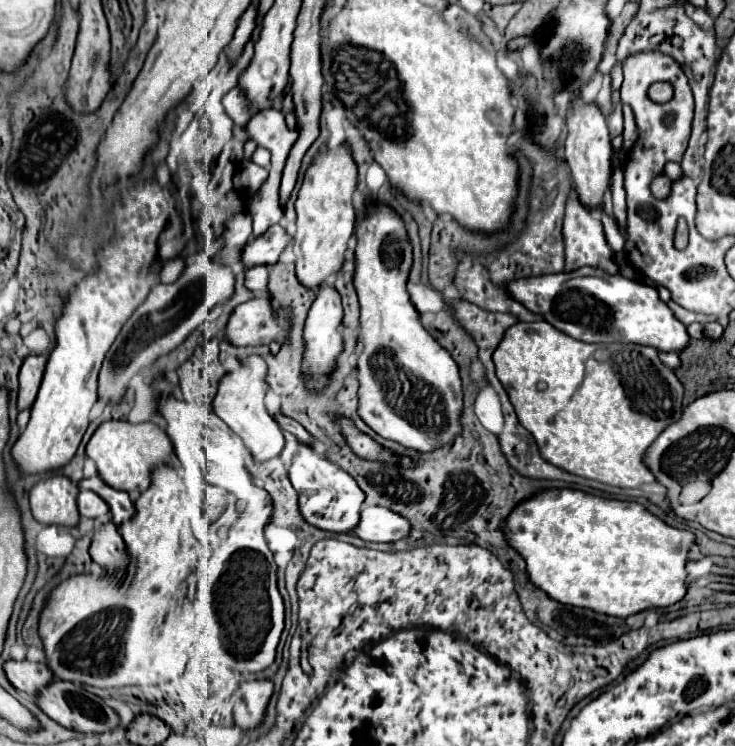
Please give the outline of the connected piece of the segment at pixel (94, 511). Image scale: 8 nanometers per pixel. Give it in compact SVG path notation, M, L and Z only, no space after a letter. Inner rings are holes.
M81 490L77 502L79 502L79 512L83 518L99 518L109 512L107 502L89 490Z

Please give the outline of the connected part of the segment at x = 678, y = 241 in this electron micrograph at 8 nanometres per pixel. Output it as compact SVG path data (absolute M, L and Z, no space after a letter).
M679 218L677 230L675 230L675 248L685 250L685 246L687 246L687 222L685 218Z

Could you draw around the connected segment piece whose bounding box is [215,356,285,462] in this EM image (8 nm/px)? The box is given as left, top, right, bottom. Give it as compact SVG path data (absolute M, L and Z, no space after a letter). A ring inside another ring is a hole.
M249 356L243 360L241 368L233 374L223 376L219 384L219 392L215 398L215 414L243 440L245 448L251 452L255 462L267 462L277 456L283 446L285 438L281 428L271 420L271 414L265 408L265 374L267 366L261 356Z

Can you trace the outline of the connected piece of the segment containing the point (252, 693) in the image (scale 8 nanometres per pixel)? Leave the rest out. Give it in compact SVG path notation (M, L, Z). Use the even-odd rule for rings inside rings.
M269 678L247 680L237 686L237 690L231 694L231 704L233 704L235 724L241 730L255 728L263 720L271 692L273 692L273 682Z

